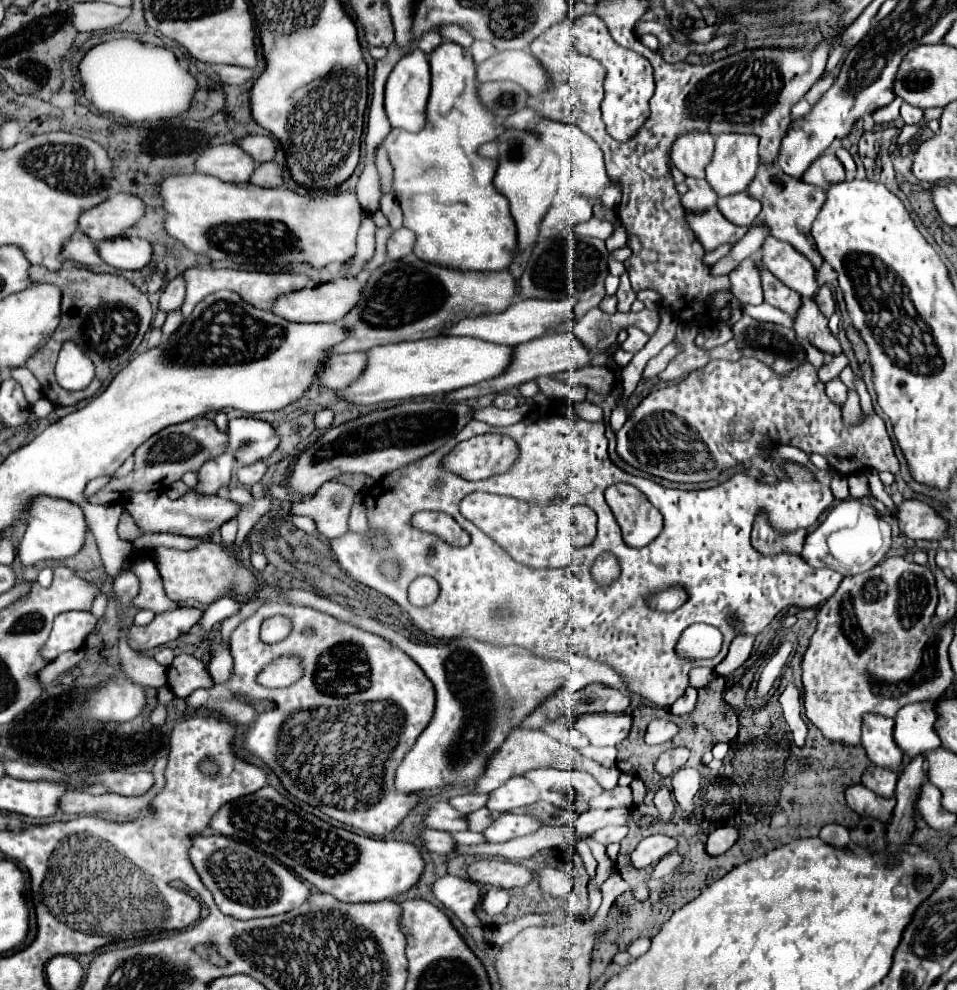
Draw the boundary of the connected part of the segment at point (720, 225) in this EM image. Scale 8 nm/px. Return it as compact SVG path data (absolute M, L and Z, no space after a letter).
M708 209L708 213L700 215L688 213L688 223L706 251L714 251L724 243L734 245L748 233L748 227L730 223L718 209Z

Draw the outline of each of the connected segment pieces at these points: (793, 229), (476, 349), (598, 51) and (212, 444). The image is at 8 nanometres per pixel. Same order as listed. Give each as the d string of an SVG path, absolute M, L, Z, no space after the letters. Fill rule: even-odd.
M760 163L760 175L756 177L756 181L752 181L752 187L748 187L748 193L762 203L762 213L758 221L768 221L768 225L772 225L772 237L790 243L794 249L806 255L818 269L822 265L822 257L814 245L810 227L826 201L826 191L816 185L808 185L804 181L792 181L792 177L788 177L786 173L780 173L778 165Z
M452 335L382 345L368 351L368 369L364 369L356 385L342 389L340 395L356 405L378 405L388 401L446 395L456 389L502 375L512 361L514 355L512 349L514 349L512 345L498 345L490 341L480 341L476 337Z
M569 7L566 10L566 19L562 19L558 25L548 27L542 35L548 37L548 53L568 53L568 51L578 51L580 55L588 55L592 61L598 61L604 71L604 87L602 83L602 95L600 95L600 119L606 123L606 131L612 139L624 143L630 141L640 125L650 114L649 100L654 94L655 82L653 68L650 62L632 50L616 45L603 21L596 15L586 15L576 21L568 17ZM590 27L590 33L588 33ZM606 89L606 97L604 97ZM602 103L602 112L601 112Z
M200 417L194 421L170 425L162 429L160 433L152 435L146 443L142 443L136 451L136 465L134 471L122 479L112 479L104 489L100 489L96 495L92 495L90 503L126 503L132 493L138 491L152 491L158 489L170 489L172 483L176 483L186 471L198 471L206 461L218 457L228 447L228 436L216 429L214 421Z

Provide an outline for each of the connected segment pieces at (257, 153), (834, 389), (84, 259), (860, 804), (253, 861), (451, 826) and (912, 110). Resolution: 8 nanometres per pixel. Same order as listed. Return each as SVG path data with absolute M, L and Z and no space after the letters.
M250 135L244 141L240 141L240 147L252 155L258 163L266 163L272 161L276 155L276 143L270 137L264 135Z
M836 379L836 381L830 381L830 383L826 383L826 395L830 397L830 401L832 403L836 403L836 405L844 405L846 403L846 397L848 397L848 389L846 389L846 385L840 381L840 379Z
M82 231L76 233L72 237L72 241L68 241L68 245L64 245L64 259L82 263L82 265L100 265L104 263L94 247L94 241L90 237L86 237Z
M864 785L848 787L846 789L846 801L858 815L876 815L870 819L878 819L882 823L886 823L890 819L892 809L896 805L896 799L876 797L876 793L866 789Z
M198 835L190 849L190 861L198 871L202 883L214 895L222 913L236 919L254 919L288 913L300 907L308 895L310 887L300 881L292 871L272 857L252 849L246 843L234 841L224 835Z
M436 803L426 817L426 825L430 829L438 829L438 831L448 831L448 833L456 833L456 831L466 831L468 829L468 821L466 817L456 811L450 803Z
M903 103L900 108L900 115L905 124L913 125L919 123L923 119L924 111L918 107Z

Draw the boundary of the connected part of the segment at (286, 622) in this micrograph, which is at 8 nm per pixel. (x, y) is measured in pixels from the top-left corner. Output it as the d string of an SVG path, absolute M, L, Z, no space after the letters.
M274 615L262 621L262 629L260 629L260 639L264 643L276 643L282 641L284 637L288 637L292 631L292 621L284 615Z

